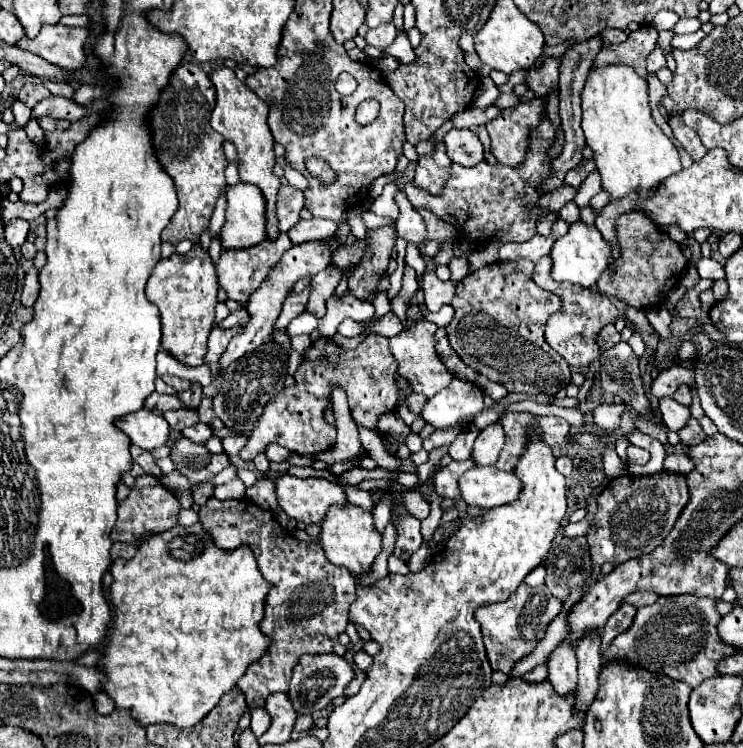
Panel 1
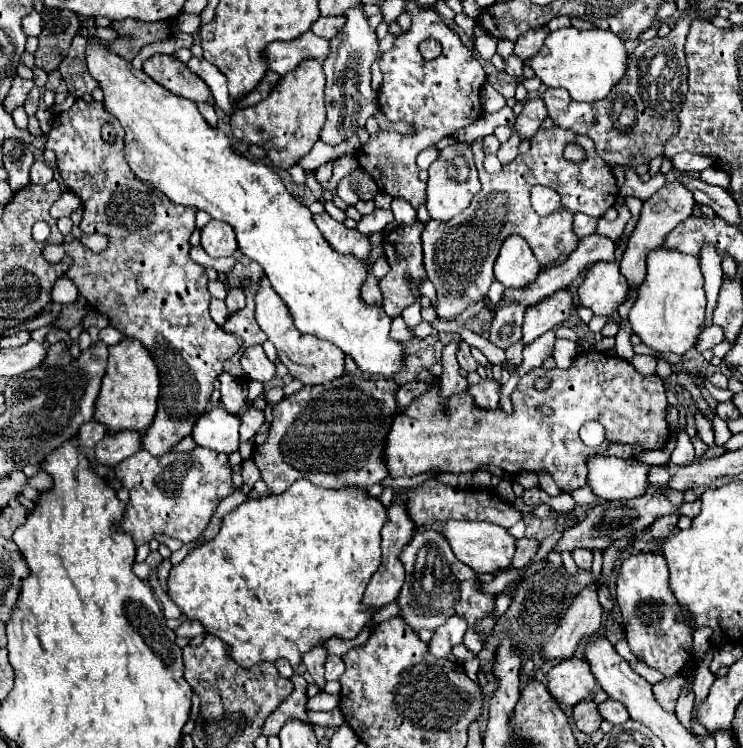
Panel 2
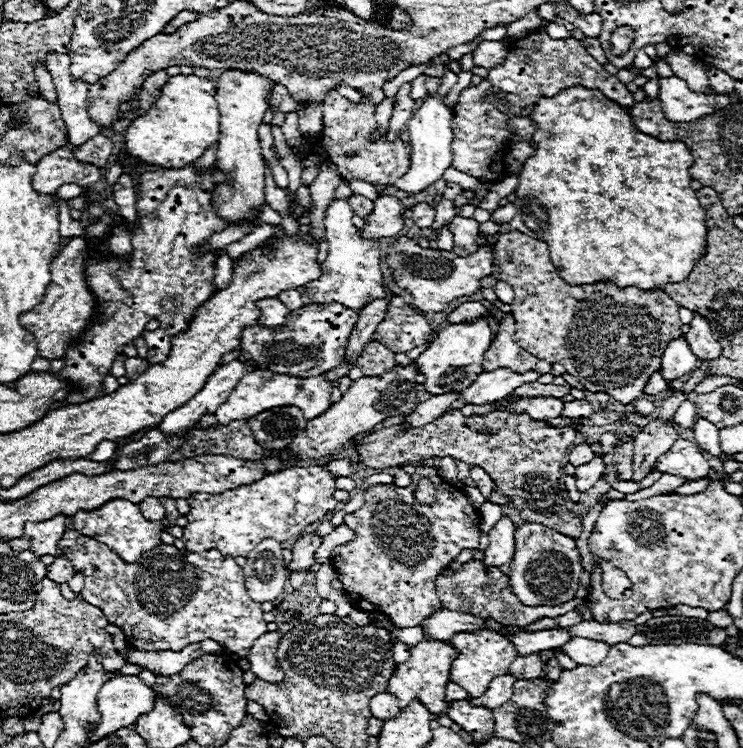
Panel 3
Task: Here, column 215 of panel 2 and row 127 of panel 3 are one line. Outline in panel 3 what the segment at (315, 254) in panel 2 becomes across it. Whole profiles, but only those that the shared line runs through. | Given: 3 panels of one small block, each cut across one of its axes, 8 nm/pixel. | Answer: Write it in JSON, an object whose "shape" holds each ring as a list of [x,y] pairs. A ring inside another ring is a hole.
{"shape":[[[172,76],[168,82],[162,86],[160,96],[154,100],[152,108],[148,112],[142,112],[136,120],[130,122],[126,128],[126,140],[124,148],[130,156],[142,160],[144,164],[160,166],[160,168],[184,168],[196,158],[202,156],[202,152],[218,140],[218,104],[214,100],[216,86],[214,82],[198,76]]]}

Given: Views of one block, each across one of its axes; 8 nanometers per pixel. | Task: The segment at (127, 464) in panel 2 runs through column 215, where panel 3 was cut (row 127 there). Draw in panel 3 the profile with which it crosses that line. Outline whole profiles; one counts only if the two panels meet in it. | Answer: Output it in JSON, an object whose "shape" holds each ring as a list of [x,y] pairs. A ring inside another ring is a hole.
{"shape":[[[534,30],[530,32],[526,38],[520,38],[512,44],[508,58],[504,60],[504,64],[494,66],[488,76],[476,84],[476,86],[468,86],[460,92],[458,96],[458,104],[454,106],[454,164],[452,168],[466,172],[482,182],[492,182],[492,180],[500,180],[502,178],[502,158],[508,150],[508,144],[512,140],[512,128],[508,126],[510,118],[520,116],[520,112],[530,106],[536,104],[536,100],[540,100],[542,96],[550,98],[554,94],[558,94],[564,88],[570,86],[584,86],[584,88],[596,88],[600,92],[604,92],[606,98],[622,104],[624,108],[634,104],[632,94],[626,90],[626,86],[612,74],[606,74],[604,68],[586,52],[586,48],[576,40],[576,38],[562,38],[562,40],[552,40],[546,30]]]}

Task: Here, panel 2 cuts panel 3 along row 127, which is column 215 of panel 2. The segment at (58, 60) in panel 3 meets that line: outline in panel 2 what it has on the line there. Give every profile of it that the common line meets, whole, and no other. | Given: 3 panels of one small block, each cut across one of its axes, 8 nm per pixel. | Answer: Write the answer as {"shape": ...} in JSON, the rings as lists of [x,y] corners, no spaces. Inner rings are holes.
{"shape":[[[190,58],[188,62],[188,68],[198,74],[212,90],[214,98],[216,98],[216,106],[226,114],[230,116],[234,112],[234,104],[228,100],[228,84],[226,84],[226,76],[214,66],[210,64],[208,60],[204,58]]]}

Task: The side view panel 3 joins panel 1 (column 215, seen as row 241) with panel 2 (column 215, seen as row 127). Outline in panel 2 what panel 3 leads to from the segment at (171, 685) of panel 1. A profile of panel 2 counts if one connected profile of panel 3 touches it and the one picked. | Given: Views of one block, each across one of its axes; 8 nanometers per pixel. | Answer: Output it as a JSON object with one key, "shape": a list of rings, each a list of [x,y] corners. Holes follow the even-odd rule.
{"shape":[[[304,480],[294,482],[282,494],[272,494],[272,496],[260,496],[256,500],[246,500],[244,504],[240,504],[238,508],[228,512],[224,516],[222,528],[220,528],[220,532],[216,534],[214,540],[206,542],[204,546],[194,548],[180,564],[172,566],[170,578],[168,578],[168,596],[170,596],[170,600],[174,600],[180,606],[180,610],[188,618],[200,620],[208,634],[214,634],[222,642],[232,646],[230,654],[240,666],[250,668],[252,664],[274,662],[276,658],[286,658],[292,666],[298,666],[302,662],[302,656],[308,650],[316,648],[320,642],[324,642],[332,636],[356,638],[358,632],[372,620],[374,608],[366,606],[362,602],[362,596],[364,596],[366,584],[370,582],[370,576],[380,566],[380,530],[388,520],[390,518],[388,518],[388,510],[384,508],[384,504],[378,498],[368,496],[368,492],[358,488],[358,486],[346,486],[346,488],[340,488],[340,490],[324,490],[324,488],[312,486],[310,482],[304,482]]]}

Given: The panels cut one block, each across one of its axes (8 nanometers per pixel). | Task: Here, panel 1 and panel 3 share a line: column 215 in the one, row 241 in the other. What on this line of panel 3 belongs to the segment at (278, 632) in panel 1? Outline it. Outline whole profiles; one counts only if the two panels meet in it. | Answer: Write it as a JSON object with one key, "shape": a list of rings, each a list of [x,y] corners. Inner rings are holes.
{"shape":[[[512,230],[498,236],[496,252],[494,252],[494,264],[492,264],[492,276],[496,280],[506,282],[514,290],[514,302],[512,314],[516,320],[516,334],[514,340],[520,348],[534,354],[540,360],[546,360],[550,364],[560,362],[568,374],[576,376],[576,380],[584,386],[584,390],[598,394],[606,392],[620,404],[630,404],[638,398],[642,398],[642,390],[648,384],[650,376],[660,368],[662,352],[666,350],[666,344],[670,340],[682,338],[682,322],[678,318],[678,304],[662,290],[644,292],[638,288],[616,288],[610,282],[604,284],[586,284],[586,286],[570,286],[566,284],[558,272],[556,266],[550,260],[548,246],[542,240],[528,238],[526,234]]]}

